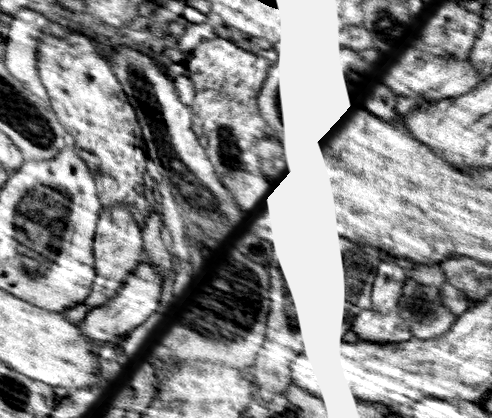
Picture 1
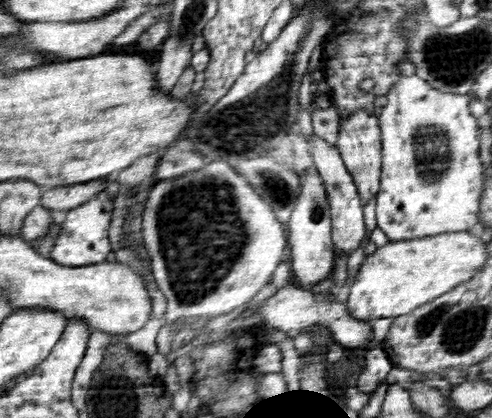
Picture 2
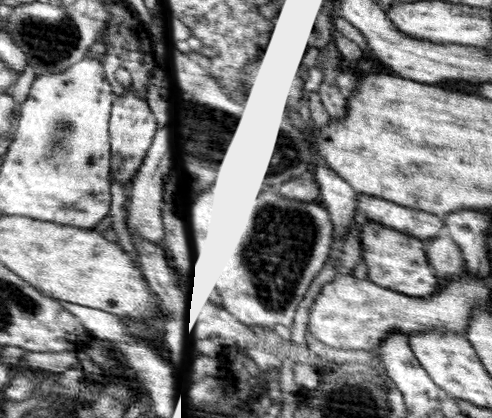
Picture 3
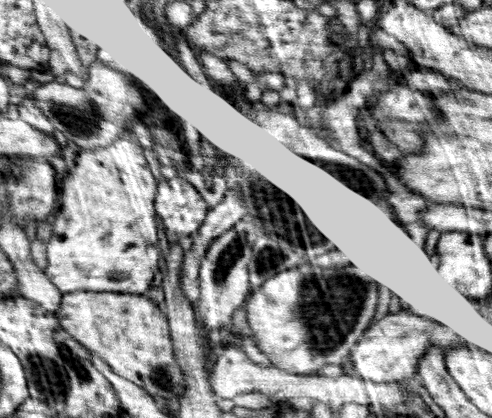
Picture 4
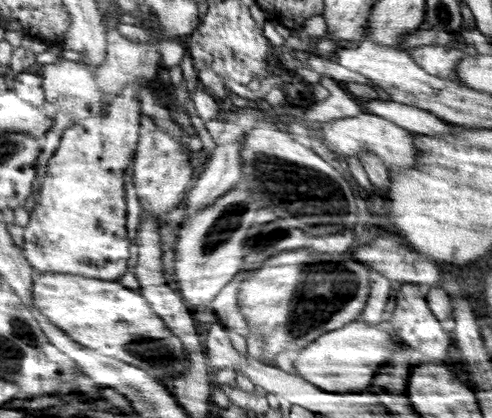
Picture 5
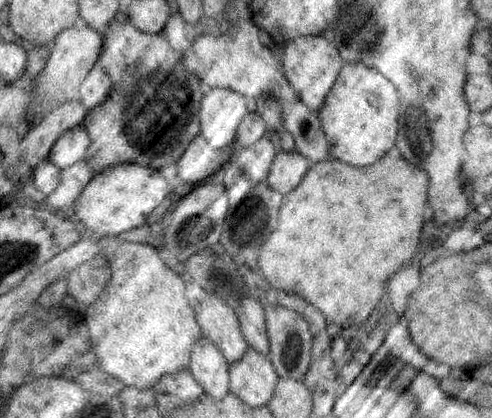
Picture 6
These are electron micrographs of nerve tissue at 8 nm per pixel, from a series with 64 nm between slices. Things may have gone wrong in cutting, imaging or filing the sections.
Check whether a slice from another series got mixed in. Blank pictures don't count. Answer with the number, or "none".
6

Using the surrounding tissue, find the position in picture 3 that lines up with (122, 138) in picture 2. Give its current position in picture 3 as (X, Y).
(363, 160)

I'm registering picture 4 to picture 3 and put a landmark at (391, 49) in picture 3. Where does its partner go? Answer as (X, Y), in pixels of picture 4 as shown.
(446, 60)

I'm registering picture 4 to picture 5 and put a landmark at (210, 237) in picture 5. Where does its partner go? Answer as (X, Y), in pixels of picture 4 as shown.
(228, 249)

